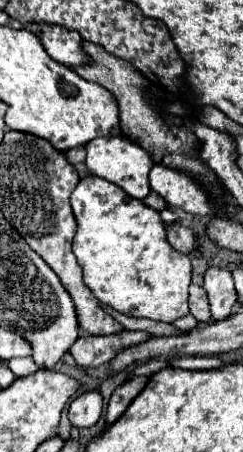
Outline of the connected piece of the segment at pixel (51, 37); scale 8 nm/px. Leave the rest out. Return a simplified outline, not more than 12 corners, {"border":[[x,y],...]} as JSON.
{"border":[[26,23],[54,61],[88,63],[82,37],[60,25]]}

